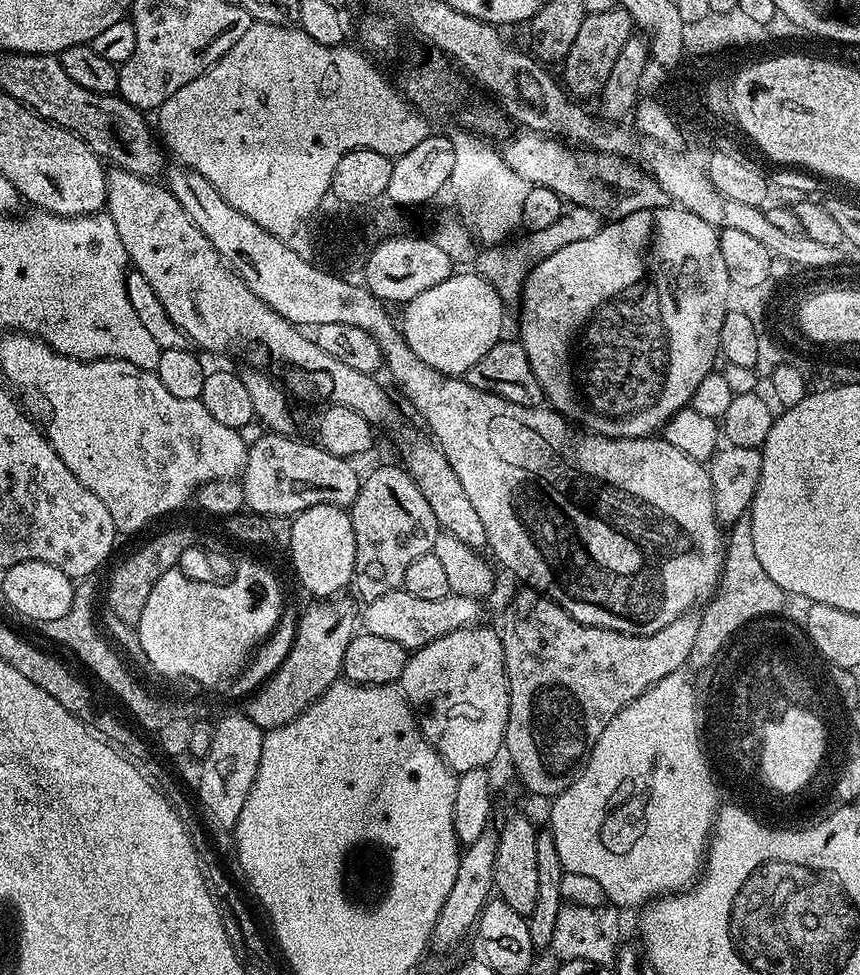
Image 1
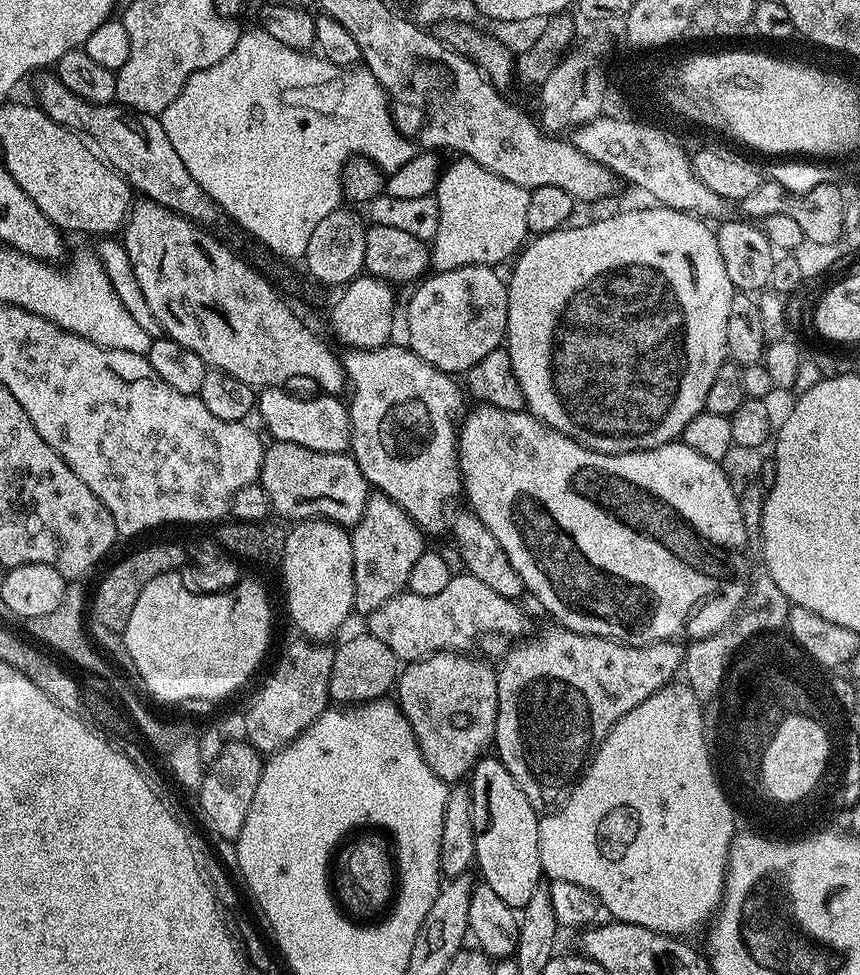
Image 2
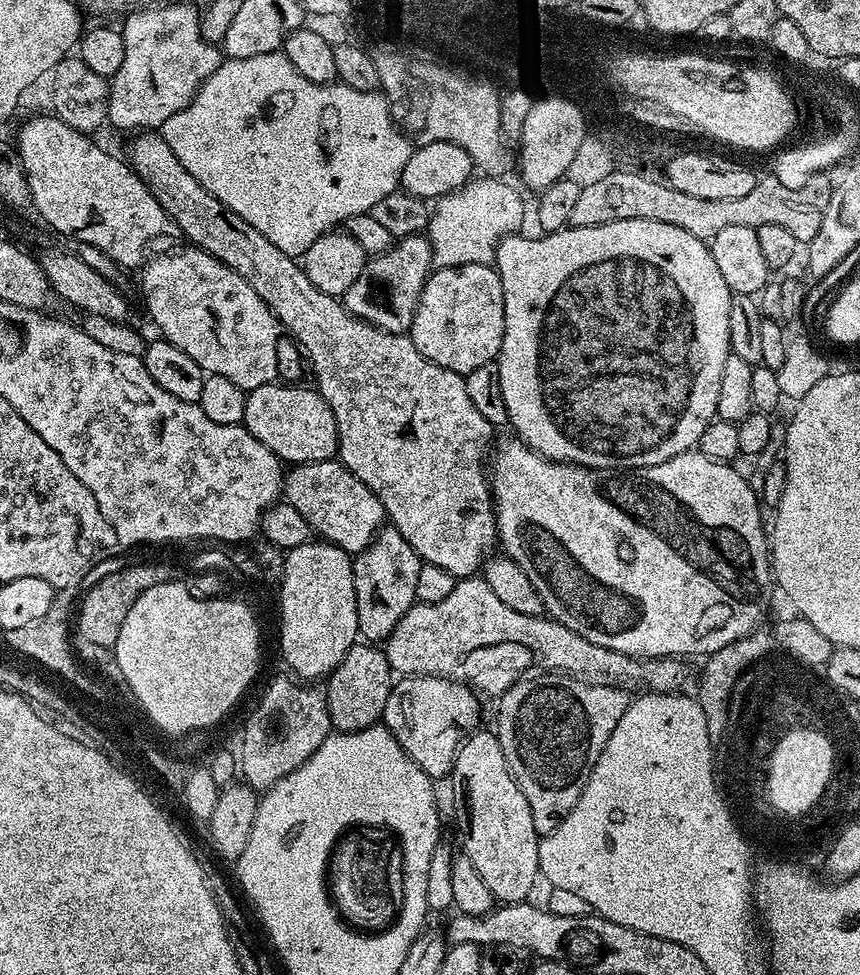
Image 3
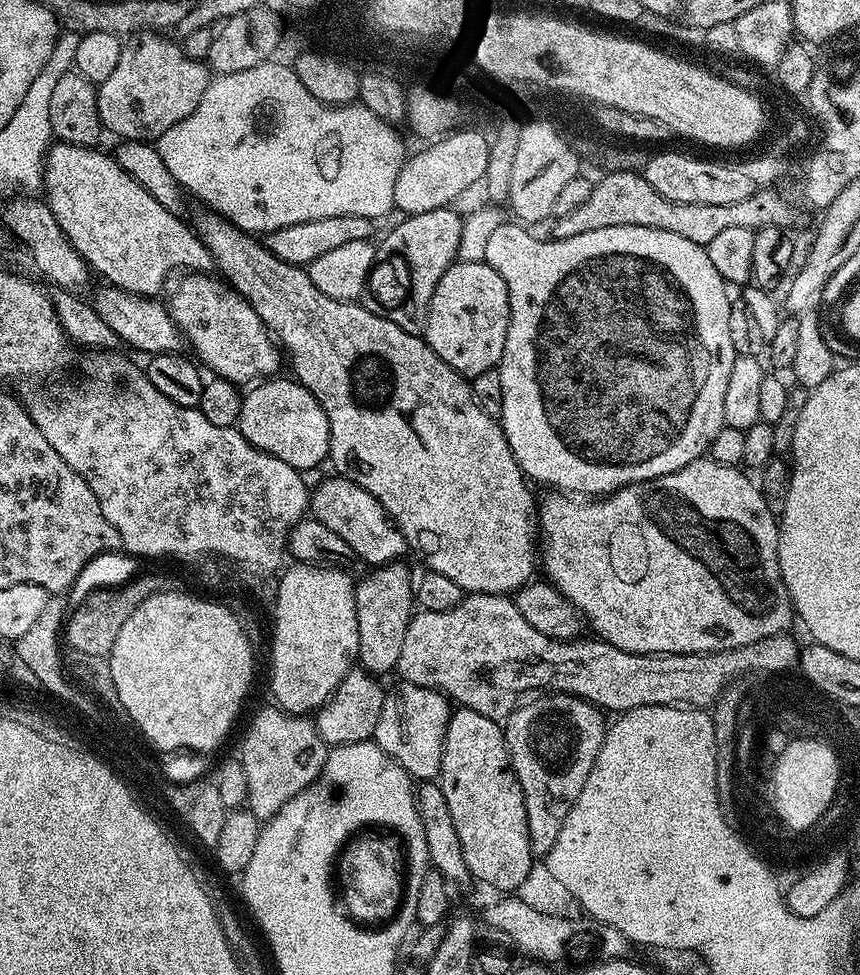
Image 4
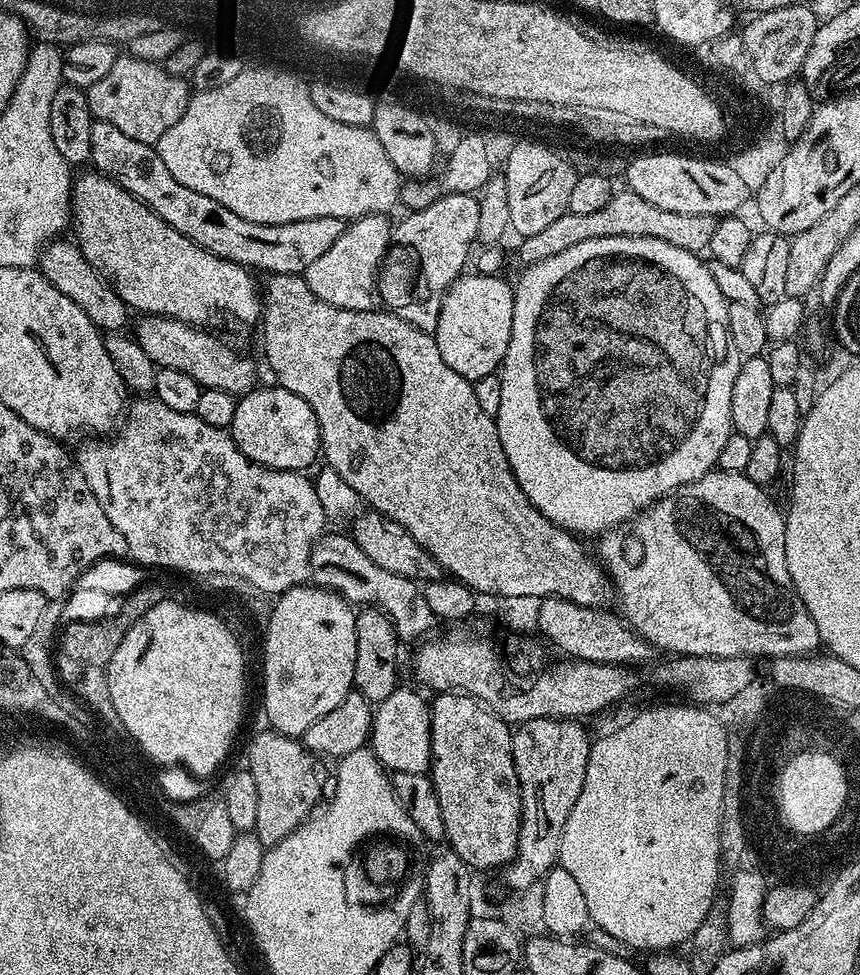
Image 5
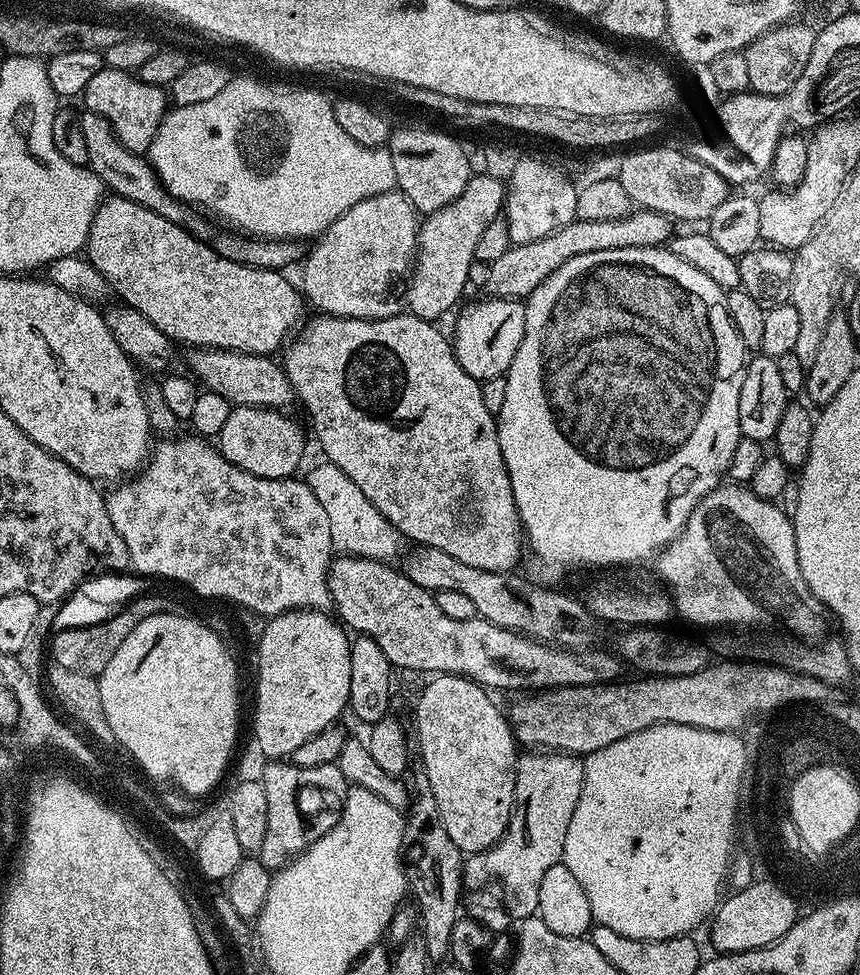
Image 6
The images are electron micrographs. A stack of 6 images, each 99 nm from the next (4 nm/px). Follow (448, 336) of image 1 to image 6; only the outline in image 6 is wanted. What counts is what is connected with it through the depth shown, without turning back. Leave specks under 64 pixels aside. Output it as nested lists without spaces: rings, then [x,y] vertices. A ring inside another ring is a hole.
[[[483,299],[469,308],[459,309],[461,312],[456,320],[456,336],[452,340],[452,350],[462,370],[481,382],[507,373],[526,330],[526,310],[521,301]]]

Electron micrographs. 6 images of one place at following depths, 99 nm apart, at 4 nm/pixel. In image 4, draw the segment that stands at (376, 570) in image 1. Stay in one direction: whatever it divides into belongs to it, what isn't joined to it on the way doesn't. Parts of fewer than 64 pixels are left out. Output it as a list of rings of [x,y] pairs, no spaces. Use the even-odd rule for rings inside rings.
[[[393,562],[391,564],[381,564],[373,567],[369,576],[364,576],[361,580],[358,580],[356,584],[356,613],[358,614],[358,664],[364,671],[373,674],[381,674],[380,672],[391,673],[396,667],[398,662],[398,654],[402,654],[402,638],[406,638],[406,630],[408,629],[408,623],[412,620],[414,615],[414,575],[410,569],[404,565],[404,562]]]

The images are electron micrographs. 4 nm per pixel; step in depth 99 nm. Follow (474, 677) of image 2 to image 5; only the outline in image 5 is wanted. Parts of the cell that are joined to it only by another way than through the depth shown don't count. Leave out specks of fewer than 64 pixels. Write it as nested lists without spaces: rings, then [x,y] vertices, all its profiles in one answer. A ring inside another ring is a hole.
[[[397,686],[375,709],[372,718],[371,751],[376,753],[389,773],[418,774],[432,767],[432,713],[416,692]]]

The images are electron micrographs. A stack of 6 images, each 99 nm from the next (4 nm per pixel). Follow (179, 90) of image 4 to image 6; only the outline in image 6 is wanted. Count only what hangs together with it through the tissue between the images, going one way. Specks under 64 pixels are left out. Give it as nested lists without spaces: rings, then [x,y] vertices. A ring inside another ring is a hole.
[[[102,67],[94,78],[90,79],[82,95],[83,107],[94,114],[102,114],[106,122],[114,130],[118,142],[126,146],[126,150],[147,153],[154,142],[154,134],[158,134],[158,126],[164,121],[165,112],[170,108],[170,96],[158,86],[150,86],[142,82],[139,75]]]

